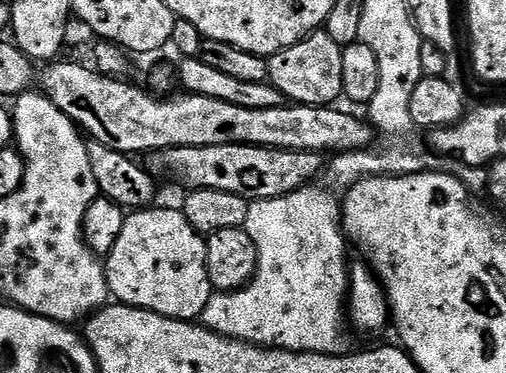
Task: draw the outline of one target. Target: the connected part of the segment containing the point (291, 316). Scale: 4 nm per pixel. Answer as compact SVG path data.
M381 145L370 147L368 149L357 149L354 153L338 153L332 158L333 161L324 166L323 172L320 174L316 183L310 183L291 191L282 197L275 199L267 199L266 201L249 202L249 210L247 211L247 219L245 220L244 229L247 235L251 235L251 243L255 243L255 251L257 252L257 270L253 273L248 283L242 289L232 291L214 292L213 298L207 303L207 307L202 311L199 318L200 324L206 329L215 331L224 337L230 337L236 341L246 341L249 345L260 345L263 349L286 349L287 351L295 351L296 353L326 353L332 357L345 355L350 352L349 337L345 334L345 329L341 326L341 320L344 322L347 317L347 298L349 296L349 283L351 280L351 261L345 258L345 241L347 245L347 237L343 232L343 198L348 193L349 188L355 183L361 181L365 177L402 177L403 175L411 175L412 173L451 173L458 177L459 180L469 188L470 194L484 194L489 187L489 170L484 165L464 165L461 161L455 161L452 157L442 157L428 148L412 149L409 145Z

